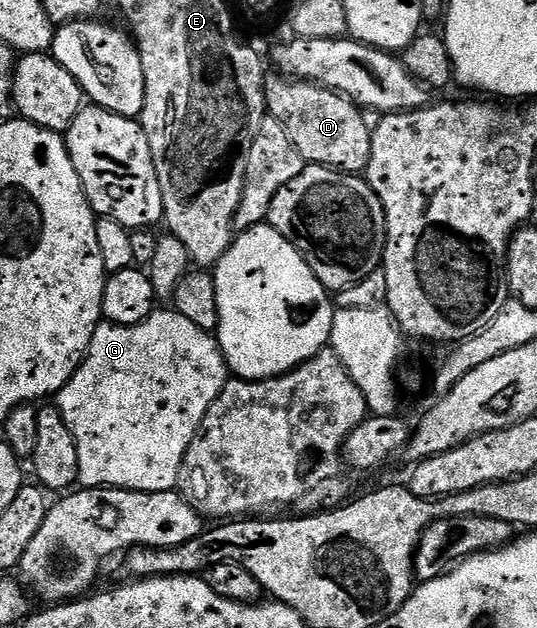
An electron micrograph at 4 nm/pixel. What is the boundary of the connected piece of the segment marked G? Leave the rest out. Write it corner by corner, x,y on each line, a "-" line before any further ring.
155,310
144,322
133,324
130,328
123,324
99,322
92,334
92,342
88,346
82,364
72,374
72,378
56,393
56,406
68,422
68,430
72,430
72,438
76,438
76,450
80,454
80,474
78,484
82,488
123,488
133,492
173,492
178,487
180,466
184,462
184,454
188,454
188,446
192,446
192,438
196,438
196,430
200,430
200,422
204,422
204,414
208,414
208,406
216,402
220,390
224,390
228,379
226,359
222,348
218,345
217,335
200,330
184,314
173,310
161,312

